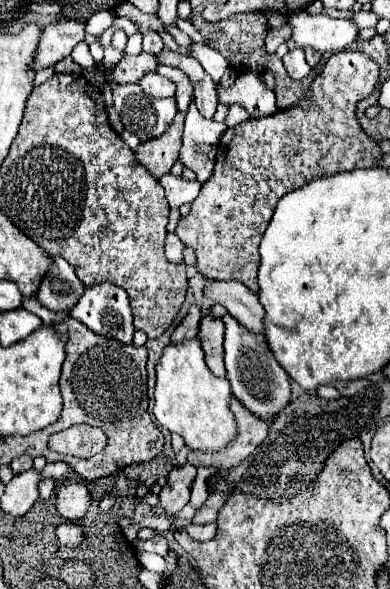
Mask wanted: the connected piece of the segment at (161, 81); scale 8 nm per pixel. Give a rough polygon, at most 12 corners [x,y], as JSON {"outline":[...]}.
{"outline":[[157,71],[141,77],[139,85],[151,97],[173,97],[175,83]]}

